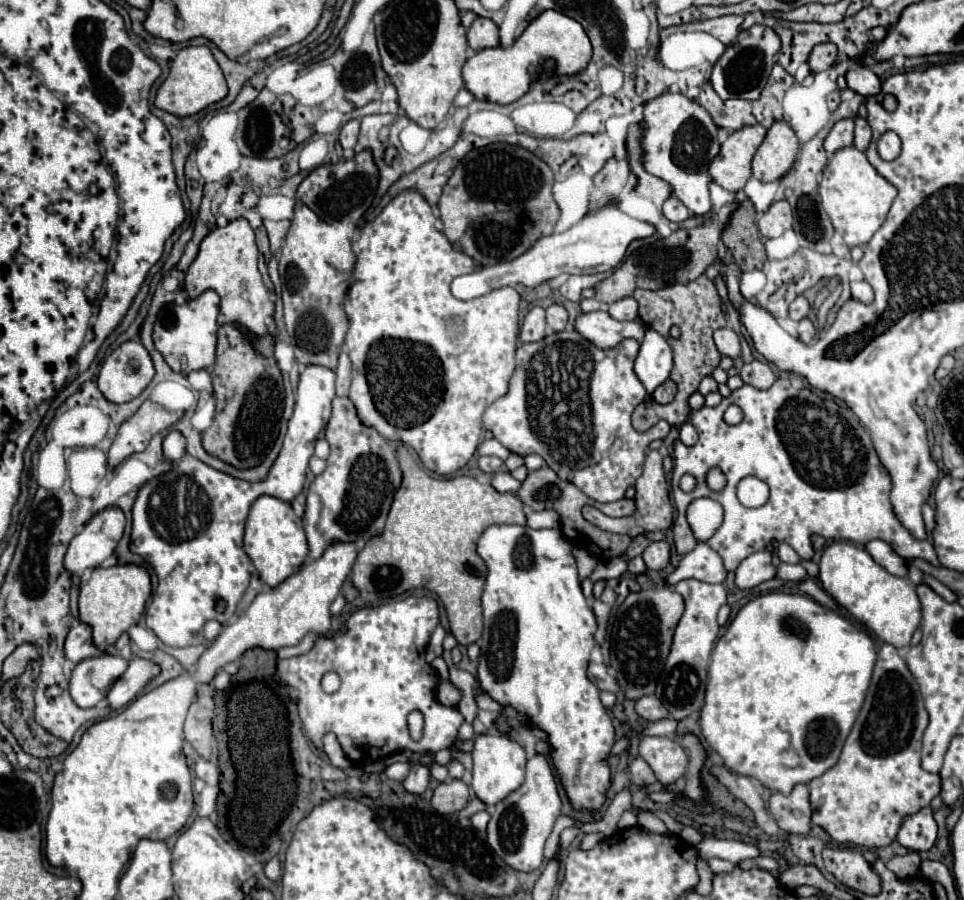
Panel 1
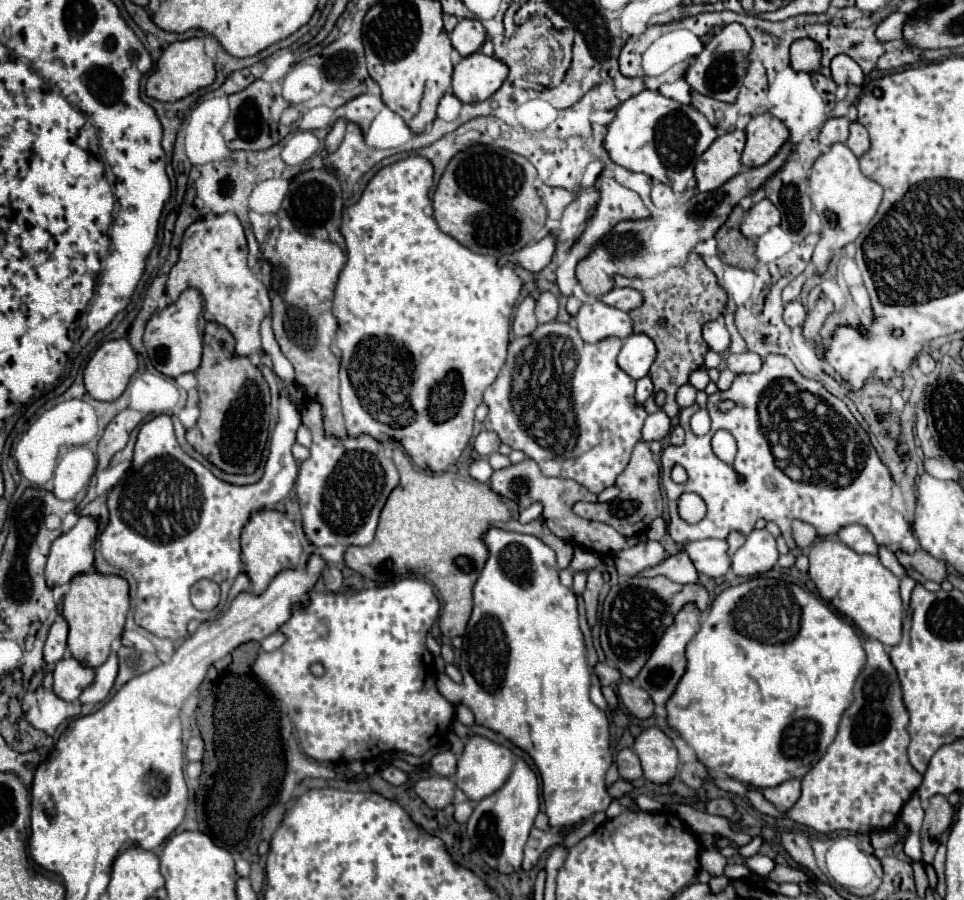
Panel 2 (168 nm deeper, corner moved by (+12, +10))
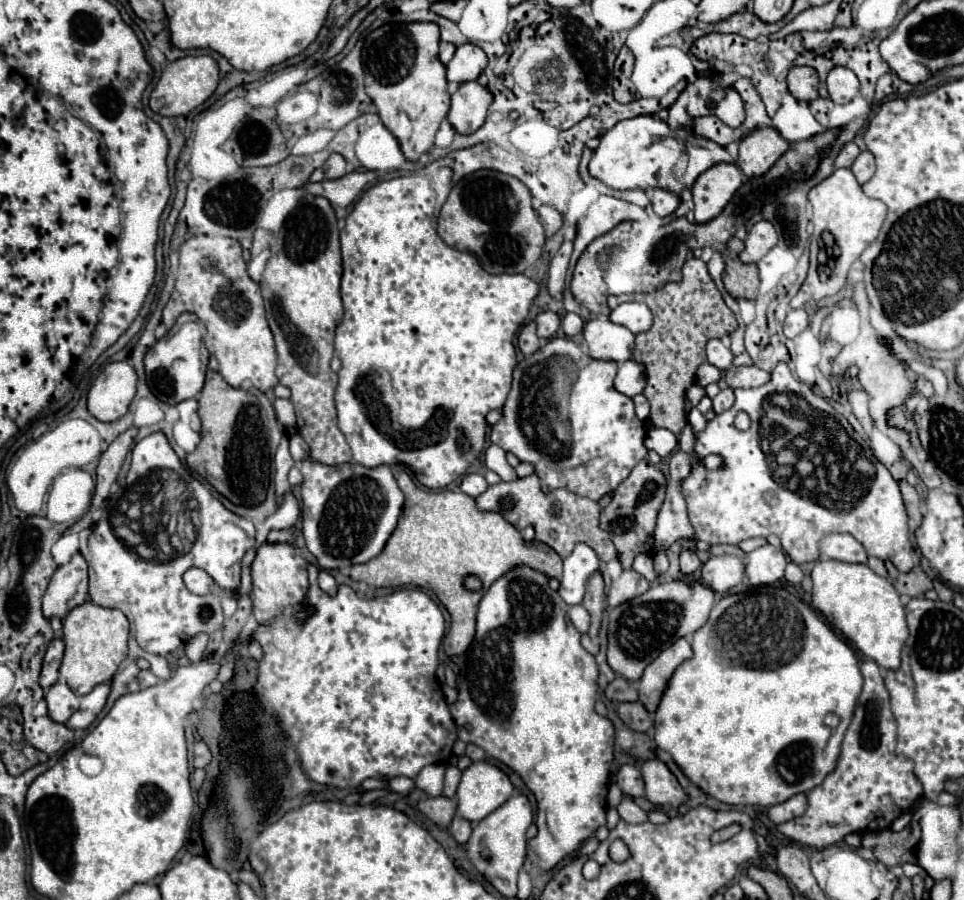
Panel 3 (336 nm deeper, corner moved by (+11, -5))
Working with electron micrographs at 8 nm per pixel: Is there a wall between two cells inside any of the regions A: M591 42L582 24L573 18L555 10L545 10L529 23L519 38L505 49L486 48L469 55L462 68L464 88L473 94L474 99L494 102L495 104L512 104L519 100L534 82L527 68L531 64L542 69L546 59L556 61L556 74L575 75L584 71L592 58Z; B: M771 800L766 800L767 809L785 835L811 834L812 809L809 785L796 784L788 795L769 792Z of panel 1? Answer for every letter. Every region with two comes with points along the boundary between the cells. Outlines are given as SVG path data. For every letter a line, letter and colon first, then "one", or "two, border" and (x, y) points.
A: one
B: one

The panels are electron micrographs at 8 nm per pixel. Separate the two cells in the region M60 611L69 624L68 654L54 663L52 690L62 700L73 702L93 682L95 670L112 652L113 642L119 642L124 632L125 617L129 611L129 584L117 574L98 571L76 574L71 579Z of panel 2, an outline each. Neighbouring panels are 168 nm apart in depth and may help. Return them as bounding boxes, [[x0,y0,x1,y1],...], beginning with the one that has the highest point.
[[60,571,129,669],[52,654,95,702]]

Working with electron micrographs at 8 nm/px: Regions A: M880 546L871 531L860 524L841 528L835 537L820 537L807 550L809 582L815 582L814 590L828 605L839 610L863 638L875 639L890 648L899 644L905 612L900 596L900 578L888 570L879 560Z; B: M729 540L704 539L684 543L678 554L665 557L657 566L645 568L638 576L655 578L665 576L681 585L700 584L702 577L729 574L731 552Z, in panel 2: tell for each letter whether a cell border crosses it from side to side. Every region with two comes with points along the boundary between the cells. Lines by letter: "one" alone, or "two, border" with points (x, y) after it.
A: two, border (834, 537), (837, 537), (859, 553), (871, 553), (877, 556)
B: two, border (682, 551), (688, 556), (692, 565), (702, 576)

